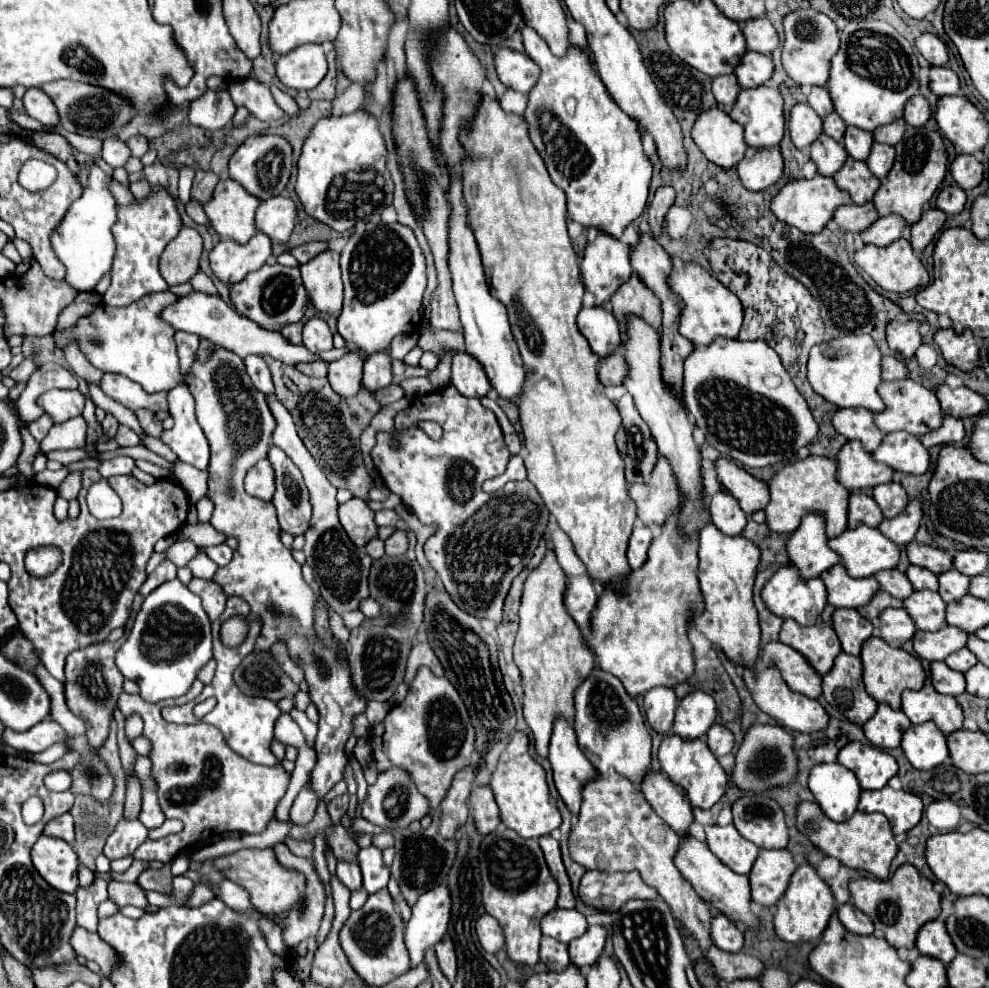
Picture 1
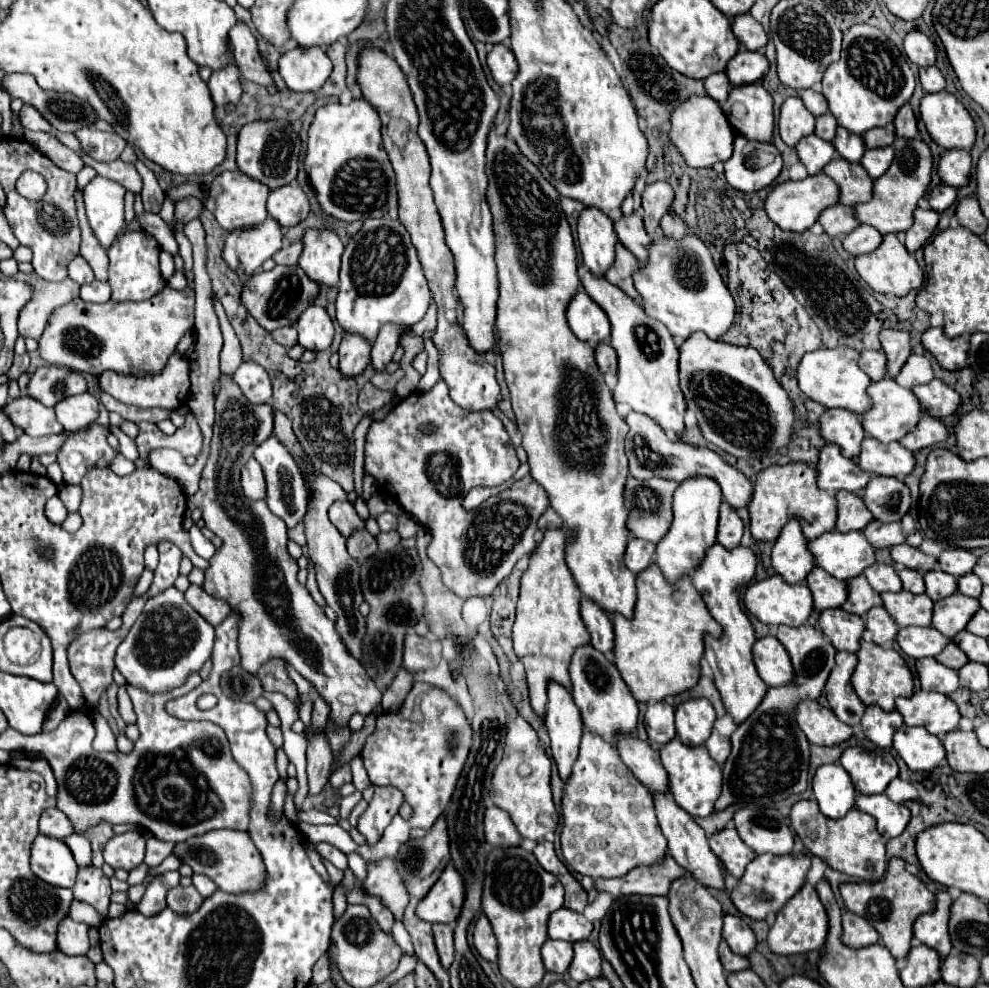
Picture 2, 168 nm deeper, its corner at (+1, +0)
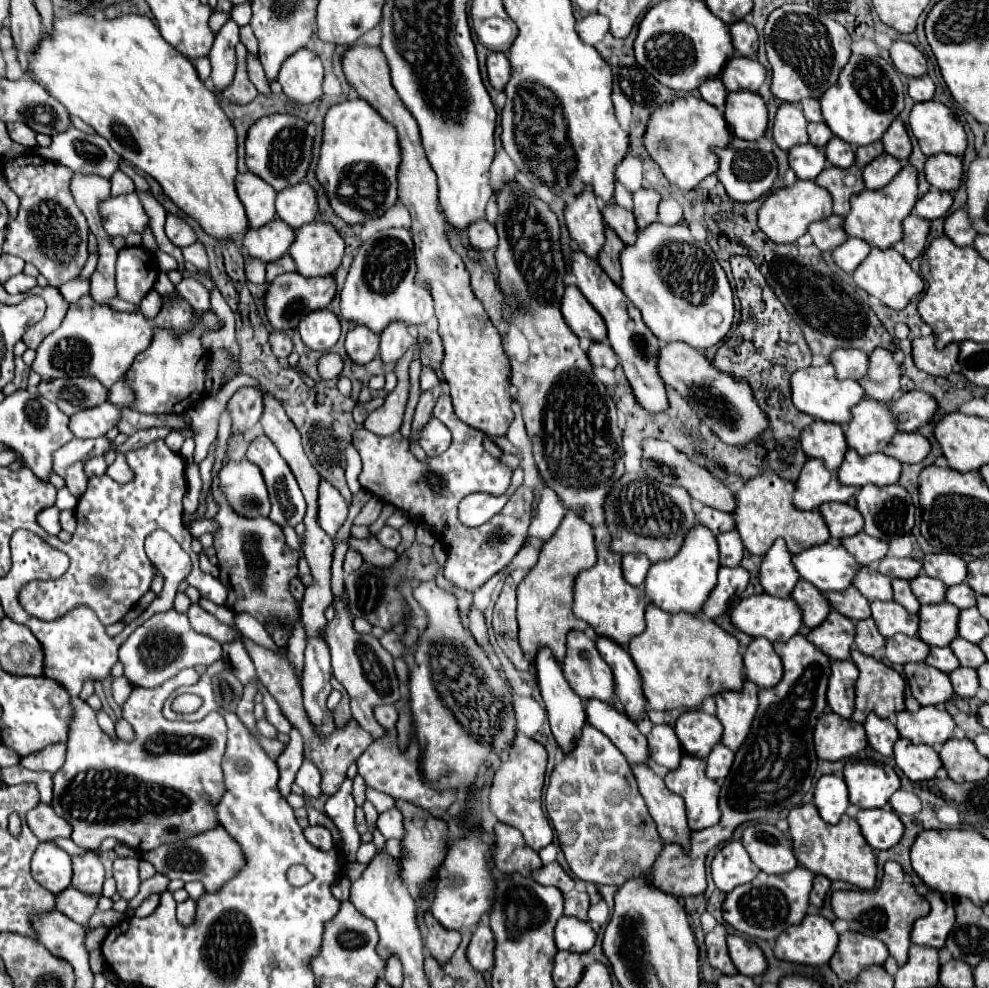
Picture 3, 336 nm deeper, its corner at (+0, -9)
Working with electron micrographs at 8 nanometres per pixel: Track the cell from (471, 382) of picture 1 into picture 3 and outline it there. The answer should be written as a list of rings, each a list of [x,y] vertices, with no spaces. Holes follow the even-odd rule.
[[[354,44],[342,54],[342,70],[346,74],[346,80],[350,86],[358,90],[358,96],[370,102],[384,120],[388,120],[396,130],[400,138],[400,150],[402,150],[402,164],[398,172],[398,198],[408,206],[408,212],[412,216],[412,236],[414,236],[414,246],[416,246],[416,264],[418,264],[418,282],[428,282],[434,306],[436,306],[436,318],[440,322],[440,336],[444,342],[444,362],[442,362],[442,372],[444,378],[450,386],[450,396],[454,402],[454,412],[464,420],[468,426],[484,432],[486,436],[504,436],[508,432],[510,422],[514,420],[512,412],[512,402],[514,398],[508,392],[510,386],[510,360],[502,350],[502,340],[494,324],[490,322],[484,306],[476,296],[472,294],[470,288],[470,274],[462,262],[462,258],[452,250],[448,238],[446,238],[446,222],[440,216],[436,204],[438,204],[438,188],[436,188],[436,176],[434,170],[430,168],[430,162],[426,160],[424,148],[420,144],[420,130],[414,120],[414,116],[408,112],[408,108],[402,104],[400,96],[396,94],[392,82],[390,82],[390,70],[386,64],[386,58],[380,48],[376,46],[364,46],[364,44]]]

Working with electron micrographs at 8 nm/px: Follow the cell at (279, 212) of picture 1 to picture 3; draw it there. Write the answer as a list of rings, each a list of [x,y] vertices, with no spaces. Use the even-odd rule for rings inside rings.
[[[298,182],[290,188],[284,188],[276,196],[276,214],[292,228],[300,228],[312,222],[316,218],[316,212],[316,192],[308,182]]]

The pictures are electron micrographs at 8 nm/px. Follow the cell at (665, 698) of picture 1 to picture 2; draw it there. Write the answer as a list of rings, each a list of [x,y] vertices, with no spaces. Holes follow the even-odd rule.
[[[665,701],[651,703],[645,713],[645,729],[653,743],[669,743],[675,737],[675,711]]]

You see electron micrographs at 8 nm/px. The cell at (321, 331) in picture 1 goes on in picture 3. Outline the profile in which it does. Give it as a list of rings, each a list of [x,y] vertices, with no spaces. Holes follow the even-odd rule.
[[[322,308],[306,314],[298,330],[310,350],[328,352],[340,338],[340,320],[334,312]]]

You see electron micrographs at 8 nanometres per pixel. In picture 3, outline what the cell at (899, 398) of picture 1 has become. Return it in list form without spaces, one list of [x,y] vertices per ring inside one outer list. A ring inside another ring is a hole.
[[[862,398],[862,402],[850,412],[852,418],[848,426],[844,426],[848,448],[854,448],[860,456],[882,452],[882,448],[886,448],[890,438],[896,434],[888,406]]]

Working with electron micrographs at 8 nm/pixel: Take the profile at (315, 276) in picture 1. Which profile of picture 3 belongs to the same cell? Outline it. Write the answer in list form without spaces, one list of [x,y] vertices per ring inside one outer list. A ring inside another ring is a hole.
[[[310,222],[296,230],[290,256],[302,276],[328,276],[338,270],[344,258],[344,240],[332,224]]]

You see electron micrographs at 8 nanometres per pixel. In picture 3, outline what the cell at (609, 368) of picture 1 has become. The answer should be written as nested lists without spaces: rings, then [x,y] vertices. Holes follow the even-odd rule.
[[[592,342],[590,350],[588,350],[588,358],[594,366],[606,366],[610,370],[614,370],[616,364],[618,364],[618,358],[616,358],[614,350],[606,342]]]

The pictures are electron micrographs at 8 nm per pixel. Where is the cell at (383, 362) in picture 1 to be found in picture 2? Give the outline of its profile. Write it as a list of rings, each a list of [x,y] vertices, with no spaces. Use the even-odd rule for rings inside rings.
[[[385,325],[377,339],[371,345],[371,365],[375,371],[385,371],[385,365],[391,363],[391,357],[399,345],[401,339],[401,327]]]

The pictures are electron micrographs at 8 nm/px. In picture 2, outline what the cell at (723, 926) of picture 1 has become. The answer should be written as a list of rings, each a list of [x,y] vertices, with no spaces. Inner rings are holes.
[[[735,915],[723,917],[723,939],[737,955],[749,955],[757,943],[753,929],[741,917]]]

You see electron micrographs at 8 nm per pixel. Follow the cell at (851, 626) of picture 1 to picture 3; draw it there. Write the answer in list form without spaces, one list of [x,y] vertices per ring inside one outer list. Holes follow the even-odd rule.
[[[832,610],[818,628],[810,630],[806,640],[822,650],[828,658],[846,660],[850,658],[850,646],[854,642],[854,624]]]

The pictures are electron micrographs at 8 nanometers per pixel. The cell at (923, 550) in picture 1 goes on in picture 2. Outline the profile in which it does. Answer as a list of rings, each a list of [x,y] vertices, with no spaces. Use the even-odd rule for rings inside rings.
[[[907,543],[895,545],[891,549],[891,557],[899,567],[909,567],[909,569],[917,569],[917,571],[931,571],[937,567],[937,557],[925,555],[921,549],[911,547]]]

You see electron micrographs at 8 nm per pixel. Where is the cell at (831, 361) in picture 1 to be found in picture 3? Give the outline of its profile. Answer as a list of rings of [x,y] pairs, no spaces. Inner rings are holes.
[[[830,364],[820,368],[810,366],[794,372],[790,378],[790,390],[792,390],[792,402],[800,412],[816,420],[834,422],[834,424],[846,424],[846,420],[850,420],[850,408],[864,398],[860,384],[856,380],[838,380]]]

